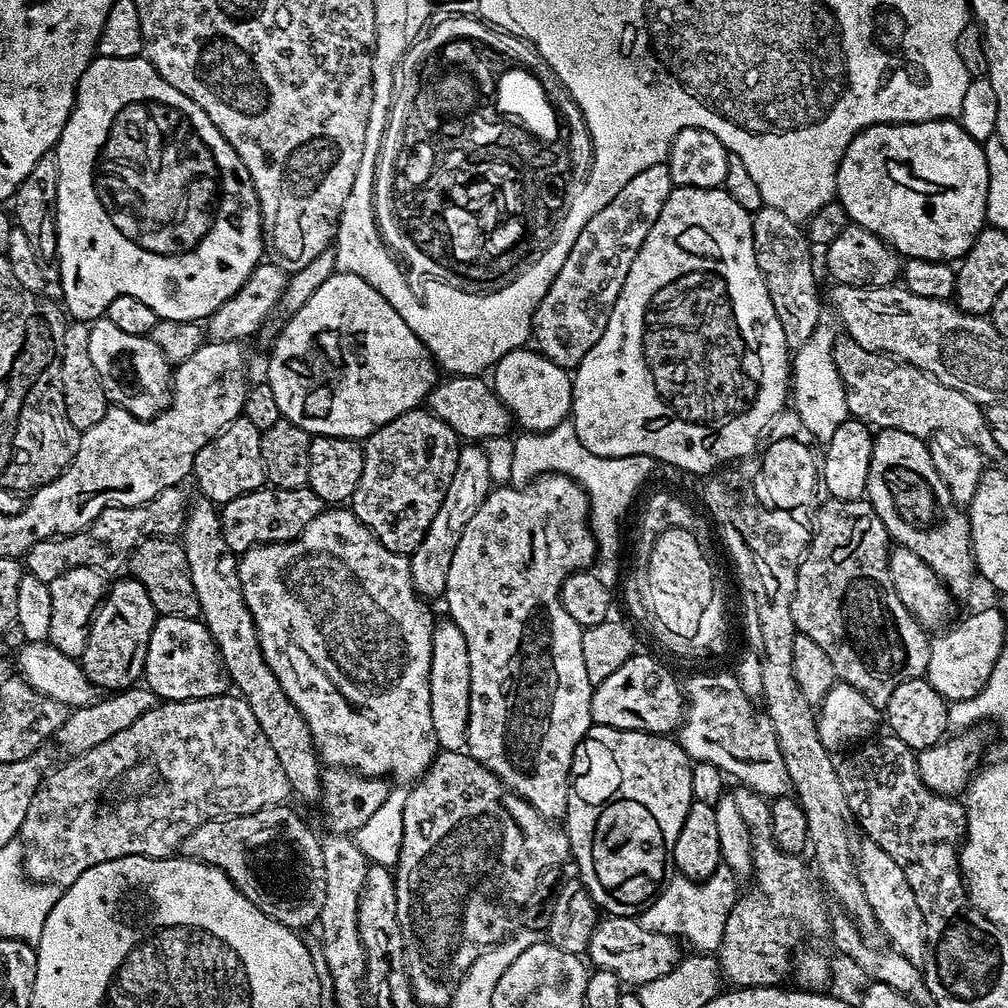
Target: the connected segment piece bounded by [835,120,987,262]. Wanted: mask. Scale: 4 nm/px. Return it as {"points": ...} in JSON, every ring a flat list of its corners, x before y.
{"points":[[932,120,932,164,922,164,922,158,880,158,880,150,858,150,858,142,851,142,846,146,846,154,842,154,842,162,838,166,836,175,836,195,835,199,845,208,849,221,864,227,870,234,874,234,878,239,886,242,899,255,915,260,930,260,942,262,954,262,963,259,970,246,973,245,974,238,986,226,987,194,984,192,950,192,950,164,948,164,948,120]]}

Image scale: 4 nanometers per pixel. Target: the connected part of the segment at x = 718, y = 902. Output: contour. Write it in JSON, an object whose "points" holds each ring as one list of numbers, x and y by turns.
{"points":[[720,866,708,880,699,882,676,874,656,896,656,900,638,916,638,921,647,931,656,931,685,940,693,944,700,954,712,954,722,942,726,930,726,918,736,904,738,889,732,872,726,866]]}

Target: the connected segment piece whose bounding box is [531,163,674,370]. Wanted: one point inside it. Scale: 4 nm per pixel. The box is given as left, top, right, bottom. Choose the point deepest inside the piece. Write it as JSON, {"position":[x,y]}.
{"position":[570,320]}

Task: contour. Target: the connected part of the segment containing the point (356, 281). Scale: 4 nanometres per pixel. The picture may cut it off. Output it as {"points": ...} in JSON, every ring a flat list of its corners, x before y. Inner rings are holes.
{"points":[[334,272,315,288,320,294,332,294,332,298,340,298,340,314,344,314,344,330,360,330,360,368,342,370,342,382,310,382,306,388,302,380,302,372,298,368,290,370,286,364,266,364,268,386,272,402,280,402,276,407,277,413,287,419,292,416,292,422,304,429,306,426,352,426,352,414,402,414,421,405,439,379,439,371,435,360,429,354,428,348,418,338,400,314,379,294,364,278,349,272]]}

